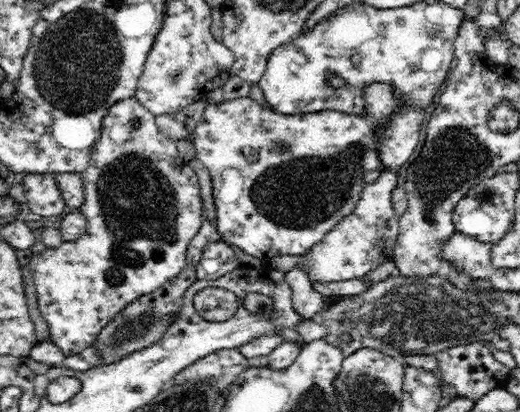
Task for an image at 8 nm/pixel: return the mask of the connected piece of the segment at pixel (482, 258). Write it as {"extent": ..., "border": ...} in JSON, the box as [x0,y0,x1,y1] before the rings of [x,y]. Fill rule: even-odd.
{"extent":[440,231,497,282],"border":[[[456,231],[444,241],[444,247],[440,249],[440,258],[452,262],[452,266],[460,266],[463,276],[468,280],[490,282],[497,270],[491,262],[490,247],[469,235]]]}

